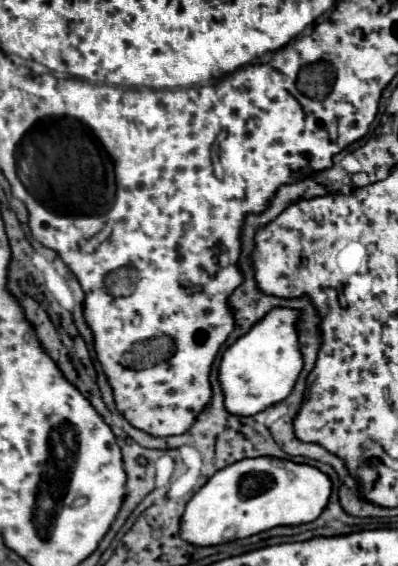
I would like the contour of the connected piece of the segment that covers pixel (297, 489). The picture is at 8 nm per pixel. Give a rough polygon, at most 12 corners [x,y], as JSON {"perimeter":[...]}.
{"perimeter":[[276,457],[216,471],[180,535],[220,545],[320,517],[332,481]]}

